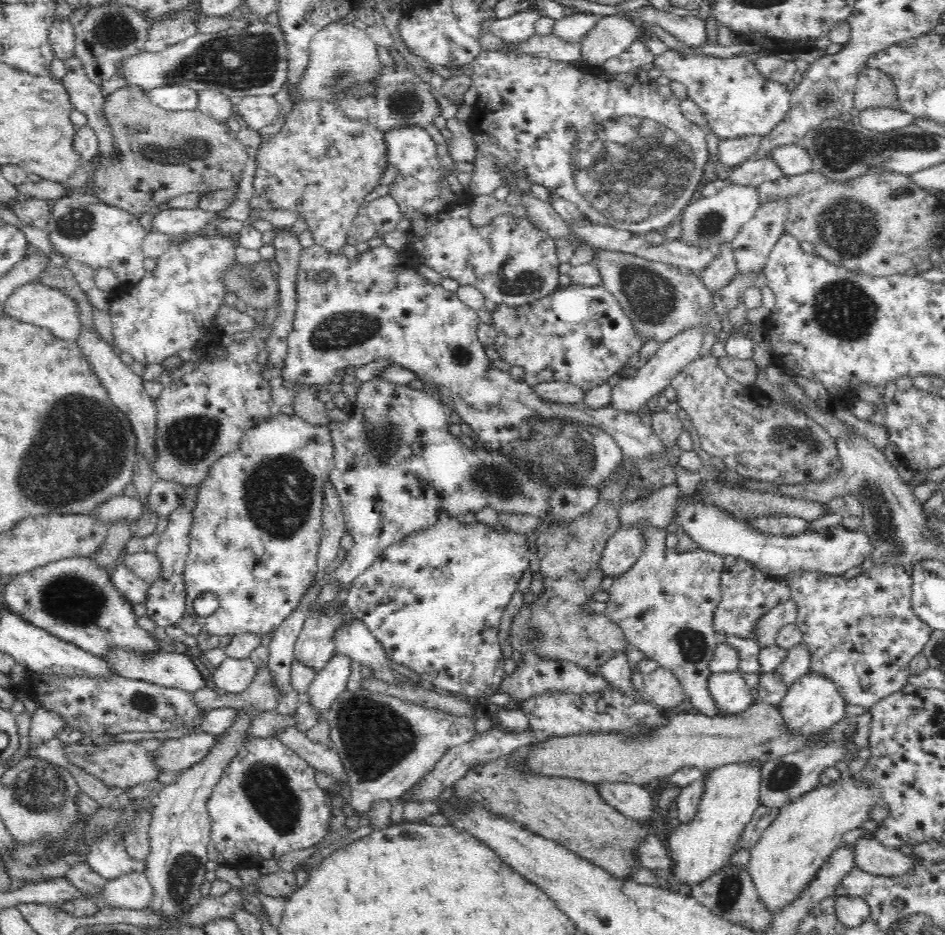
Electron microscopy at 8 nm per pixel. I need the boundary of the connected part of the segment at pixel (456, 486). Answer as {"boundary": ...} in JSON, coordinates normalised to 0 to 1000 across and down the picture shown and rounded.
{"boundary":[[[396,403],[390,407],[384,409],[382,412],[377,414],[377,428],[371,430],[372,439],[369,442],[368,447],[362,450],[348,449],[346,451],[346,458],[348,459],[348,465],[350,474],[352,475],[352,488],[353,488],[353,501],[351,501],[348,508],[348,516],[353,521],[353,527],[356,532],[360,534],[362,539],[362,548],[365,552],[365,563],[368,568],[368,571],[375,576],[375,583],[370,589],[367,590],[365,598],[361,599],[356,604],[356,610],[351,614],[354,616],[361,628],[366,629],[367,625],[374,619],[377,618],[384,610],[387,610],[405,588],[408,588],[408,585],[422,580],[430,575],[431,572],[436,571],[436,569],[449,567],[453,563],[457,563],[459,558],[465,556],[466,552],[483,552],[493,548],[494,545],[499,545],[505,548],[514,541],[519,541],[525,544],[528,549],[556,549],[563,550],[569,554],[583,556],[584,559],[601,558],[604,554],[611,553],[618,548],[624,545],[626,541],[633,535],[634,525],[630,521],[617,521],[617,522],[593,522],[592,524],[584,525],[576,520],[571,520],[568,517],[565,517],[557,510],[557,505],[559,501],[554,498],[554,494],[550,494],[548,490],[542,488],[542,477],[534,473],[529,481],[531,486],[523,486],[523,509],[519,505],[519,496],[512,496],[510,490],[506,490],[506,486],[502,486],[503,478],[495,480],[487,468],[480,466],[476,463],[476,451],[481,448],[481,444],[478,442],[479,435],[473,433],[468,424],[461,424],[453,419],[453,416],[440,416],[434,415],[431,411],[421,411],[408,403]]]}

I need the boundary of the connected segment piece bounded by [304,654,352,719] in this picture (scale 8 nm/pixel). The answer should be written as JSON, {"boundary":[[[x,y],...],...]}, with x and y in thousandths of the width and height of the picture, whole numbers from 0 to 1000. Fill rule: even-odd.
{"boundary":[[[364,699],[351,702],[349,710],[345,710],[345,714],[330,726],[322,741],[328,759],[339,769],[346,768],[356,747],[366,738],[371,707]]]}

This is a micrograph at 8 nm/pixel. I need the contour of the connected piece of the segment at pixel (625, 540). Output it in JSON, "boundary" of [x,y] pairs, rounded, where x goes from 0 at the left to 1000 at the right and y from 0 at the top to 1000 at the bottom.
{"boundary":[[[674,563],[656,565],[636,588],[633,605],[637,616],[651,617],[662,612],[673,601],[679,584]]]}

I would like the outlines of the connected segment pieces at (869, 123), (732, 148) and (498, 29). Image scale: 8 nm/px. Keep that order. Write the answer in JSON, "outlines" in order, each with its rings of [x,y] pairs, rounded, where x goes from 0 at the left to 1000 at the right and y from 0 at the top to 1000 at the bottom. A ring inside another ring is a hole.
{"outlines":[[[[943,116],[914,117],[910,119],[910,134],[919,140],[939,143],[944,139],[953,139],[964,134],[971,134],[972,126]]],[[[788,147],[762,151],[760,163],[758,163],[758,175],[768,182],[780,179],[800,166],[802,154],[806,149],[804,147]]],[[[564,12],[544,15],[543,17],[522,21],[520,35],[529,39],[533,43],[546,46],[568,37],[566,26],[571,19]]]]}

